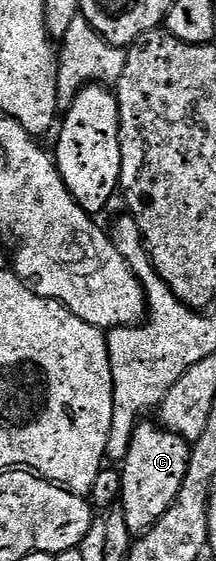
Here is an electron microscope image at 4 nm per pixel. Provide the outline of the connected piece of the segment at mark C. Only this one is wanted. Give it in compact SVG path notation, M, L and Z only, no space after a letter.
M137 424L128 453L122 462L122 491L119 504L124 507L126 523L133 535L139 535L158 523L162 515L174 503L178 491L182 487L182 479L186 479L186 467L190 452L189 442L176 433L169 433L159 424Z

